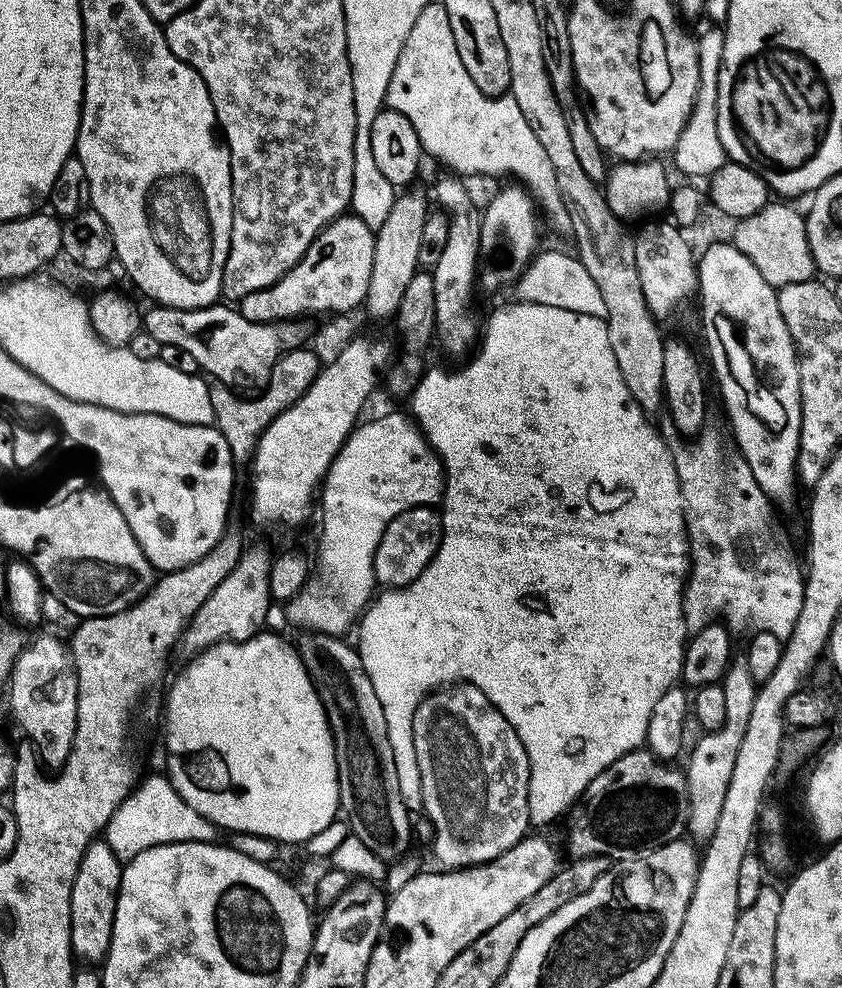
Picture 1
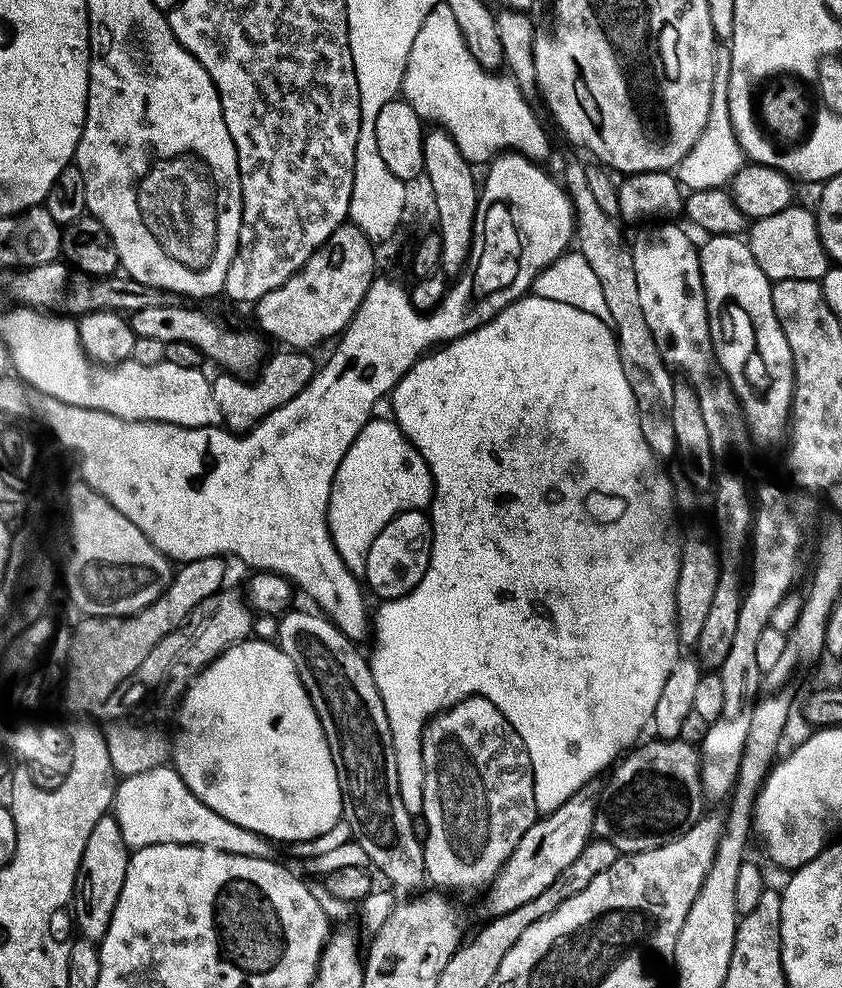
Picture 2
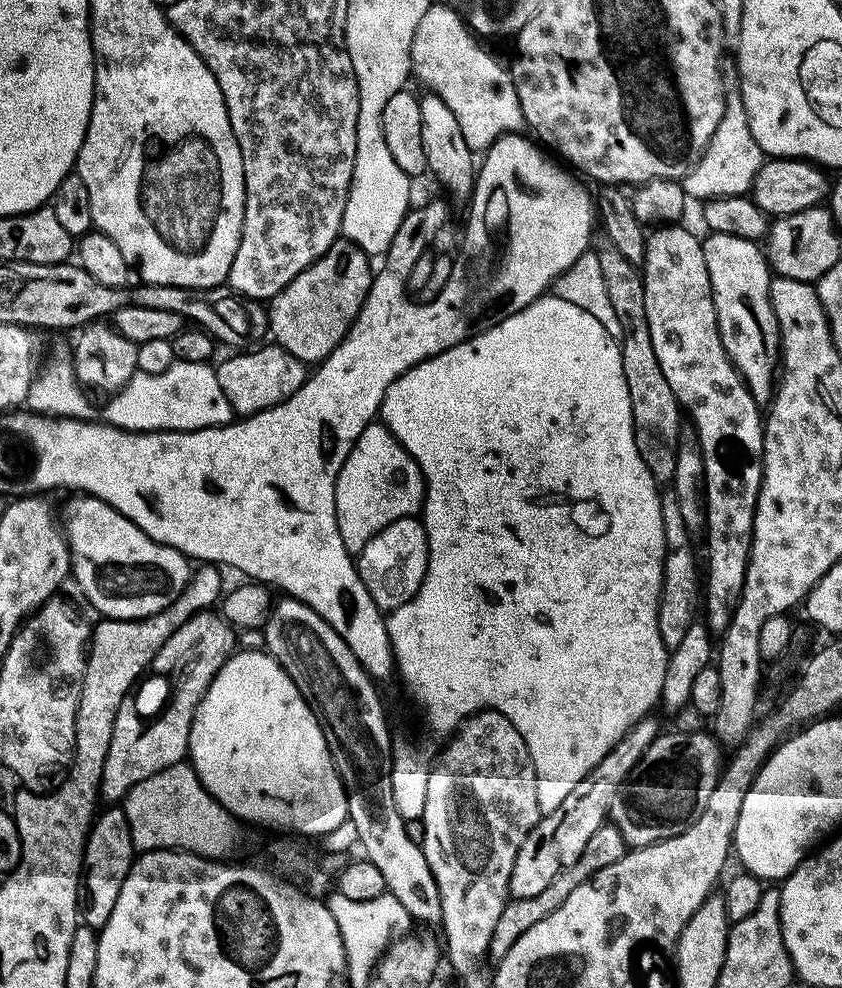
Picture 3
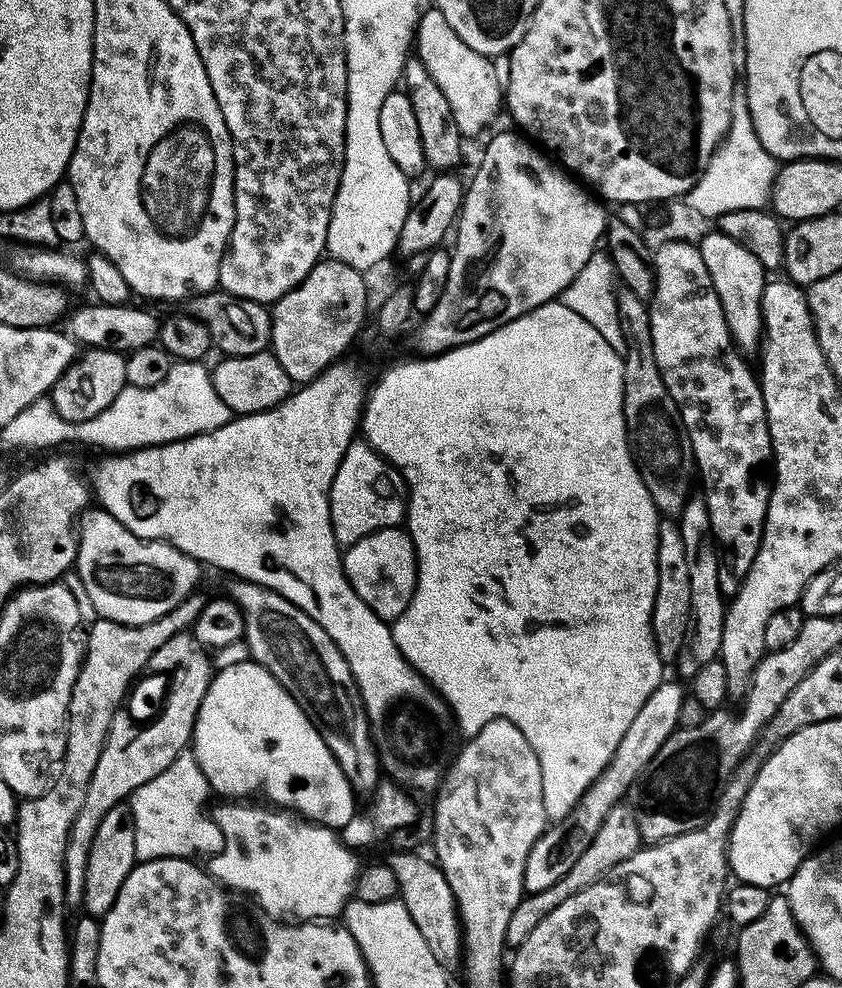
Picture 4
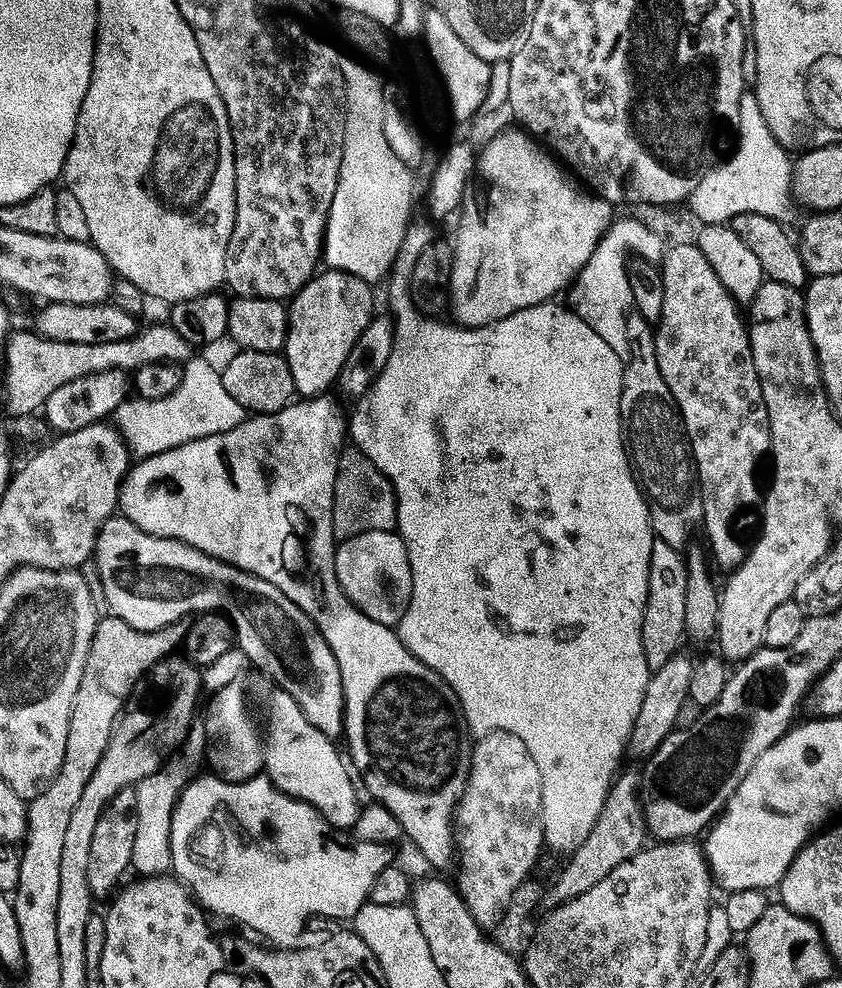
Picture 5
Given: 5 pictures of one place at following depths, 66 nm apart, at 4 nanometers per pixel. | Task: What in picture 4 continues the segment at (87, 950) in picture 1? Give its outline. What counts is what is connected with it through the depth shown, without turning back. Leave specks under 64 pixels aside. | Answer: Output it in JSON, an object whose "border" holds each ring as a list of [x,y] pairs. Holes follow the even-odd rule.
{"border":[[[127,803],[114,806],[102,818],[98,825],[98,834],[94,834],[94,842],[90,846],[88,865],[84,871],[84,902],[83,911],[89,917],[102,918],[114,906],[118,898],[118,890],[126,882],[130,870],[138,863],[134,850],[134,818],[132,809]]]}

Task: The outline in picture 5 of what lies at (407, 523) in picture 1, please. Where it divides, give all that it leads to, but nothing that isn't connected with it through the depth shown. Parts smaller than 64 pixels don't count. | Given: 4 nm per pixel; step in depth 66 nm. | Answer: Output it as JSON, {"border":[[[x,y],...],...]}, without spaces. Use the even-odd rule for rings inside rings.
{"border":[[[370,530],[339,541],[334,554],[334,574],[346,598],[350,598],[366,618],[374,618],[374,622],[389,626],[399,625],[402,614],[406,614],[410,606],[412,593],[410,558],[399,532]]]}

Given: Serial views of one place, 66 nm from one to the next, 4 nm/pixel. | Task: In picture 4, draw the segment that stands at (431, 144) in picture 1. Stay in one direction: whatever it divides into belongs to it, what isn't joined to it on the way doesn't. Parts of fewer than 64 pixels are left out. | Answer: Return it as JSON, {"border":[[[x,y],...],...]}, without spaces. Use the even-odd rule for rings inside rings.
{"border":[[[428,6],[421,11],[420,23],[416,26],[414,48],[418,58],[430,70],[430,76],[446,94],[450,110],[458,122],[461,133],[480,132],[502,108],[502,80],[496,77],[496,68],[491,59],[475,52],[450,28],[450,22],[437,8]]]}

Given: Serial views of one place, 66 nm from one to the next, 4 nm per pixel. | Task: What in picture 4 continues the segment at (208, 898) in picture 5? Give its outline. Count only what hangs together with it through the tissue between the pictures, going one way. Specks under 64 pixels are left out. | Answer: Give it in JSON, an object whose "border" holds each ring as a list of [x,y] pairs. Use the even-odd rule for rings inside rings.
{"border":[[[224,802],[214,812],[216,825],[224,835],[223,855],[228,856],[227,883],[233,889],[245,888],[260,900],[276,900],[284,912],[293,912],[300,922],[324,922],[343,913],[344,905],[353,895],[356,880],[362,869],[356,861],[357,853],[343,843],[341,837],[331,828],[315,823],[299,814],[281,810],[276,806],[259,808],[252,802]]]}

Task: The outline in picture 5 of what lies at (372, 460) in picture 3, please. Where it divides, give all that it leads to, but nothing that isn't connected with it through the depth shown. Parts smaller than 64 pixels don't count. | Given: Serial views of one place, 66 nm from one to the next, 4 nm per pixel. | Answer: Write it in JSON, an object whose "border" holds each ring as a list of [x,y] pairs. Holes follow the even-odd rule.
{"border":[[[354,446],[345,447],[336,467],[332,499],[332,533],[337,541],[370,530],[392,530],[395,526],[396,491],[392,489],[392,483],[364,457],[363,452]]]}

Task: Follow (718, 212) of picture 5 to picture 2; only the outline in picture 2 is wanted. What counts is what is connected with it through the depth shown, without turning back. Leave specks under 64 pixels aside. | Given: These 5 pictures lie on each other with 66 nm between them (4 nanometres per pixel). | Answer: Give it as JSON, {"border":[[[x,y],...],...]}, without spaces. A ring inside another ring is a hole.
{"border":[[[720,46],[716,49],[716,69],[714,70],[714,90],[710,98],[710,116],[706,118],[706,126],[694,142],[690,154],[677,164],[674,175],[685,189],[706,190],[707,188],[724,188],[736,177],[736,171],[745,163],[744,151],[736,141],[732,123],[728,117],[728,79],[730,78],[730,51]]]}

